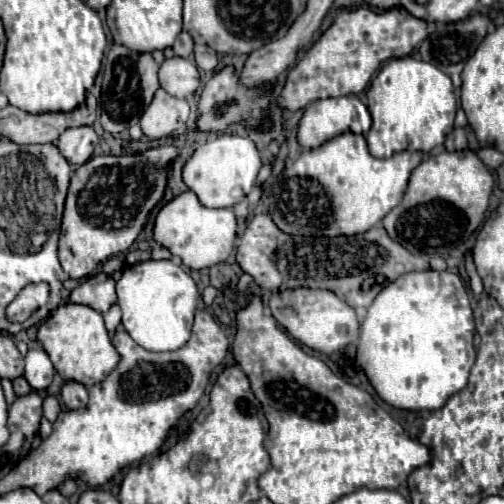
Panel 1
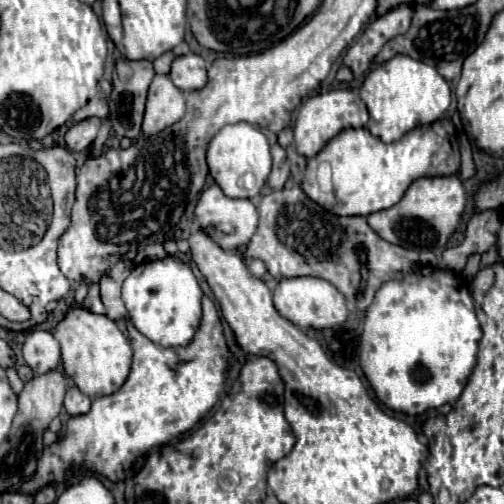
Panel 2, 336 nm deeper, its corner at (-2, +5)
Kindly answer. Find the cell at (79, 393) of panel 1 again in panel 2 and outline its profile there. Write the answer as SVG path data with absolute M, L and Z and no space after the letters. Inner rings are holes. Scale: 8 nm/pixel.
M70 387L66 391L66 399L64 399L64 409L70 413L70 415L82 415L82 413L88 413L90 411L90 397L86 397L78 387Z

